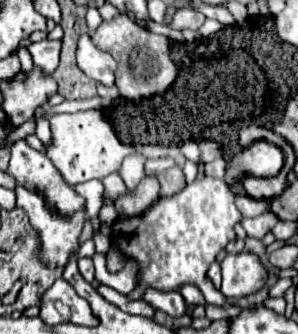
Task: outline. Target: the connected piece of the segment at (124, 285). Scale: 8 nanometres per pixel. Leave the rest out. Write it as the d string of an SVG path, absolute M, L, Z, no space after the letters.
M95 253L92 257L95 267L95 278L106 285L106 287L112 287L116 289L118 293L130 293L134 287L136 287L136 277L138 277L138 265L128 259L124 269L118 271L118 273L111 274L106 269L106 255Z

